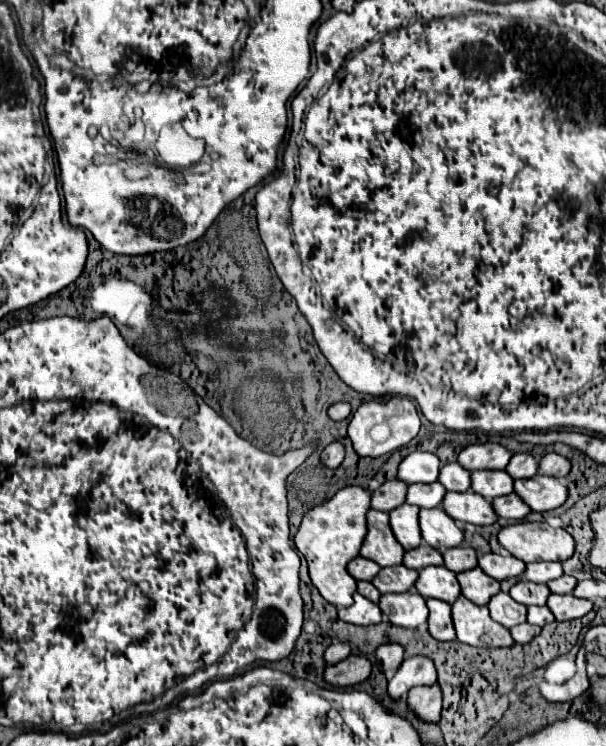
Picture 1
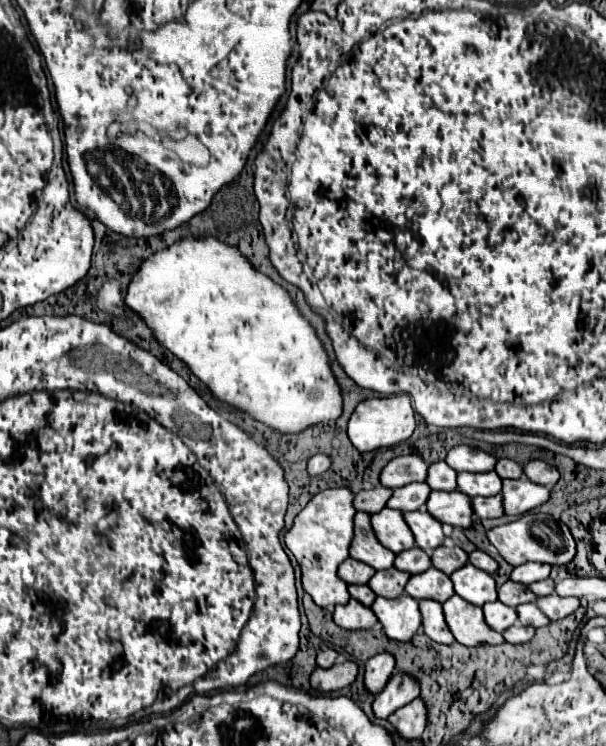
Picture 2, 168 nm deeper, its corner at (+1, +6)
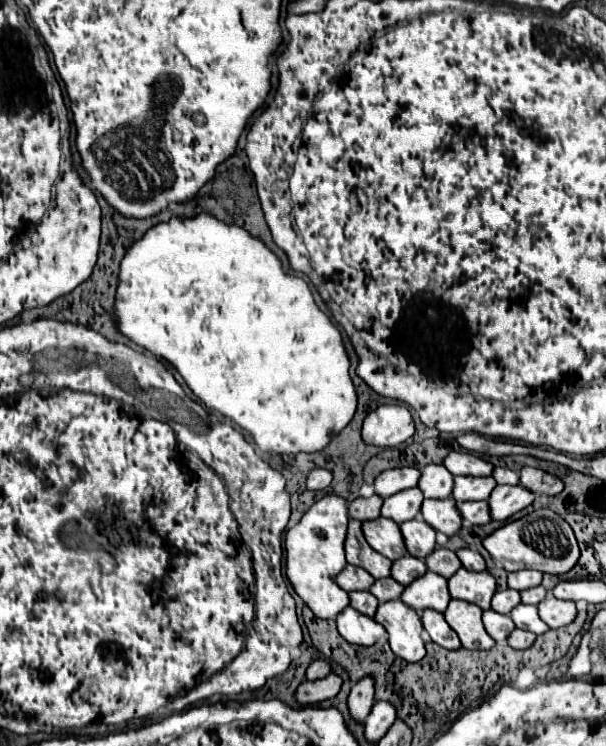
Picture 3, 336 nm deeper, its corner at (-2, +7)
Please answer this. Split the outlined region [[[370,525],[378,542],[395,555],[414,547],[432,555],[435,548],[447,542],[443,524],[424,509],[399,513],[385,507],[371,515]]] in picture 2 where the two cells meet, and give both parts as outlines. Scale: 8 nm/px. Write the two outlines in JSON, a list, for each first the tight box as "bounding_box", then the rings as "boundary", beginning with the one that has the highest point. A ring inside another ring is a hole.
[{"bounding_box":[370,508,415,555],"boundary":[[[383,508],[371,515],[370,525],[375,538],[384,548],[390,550],[390,553],[398,555],[415,547],[414,536],[399,510]]]},{"bounding_box":[403,510,447,555],"boundary":[[[426,510],[403,513],[403,518],[414,536],[415,547],[424,550],[426,554],[432,555],[435,548],[447,542],[442,528],[443,524],[438,523],[438,520]]]}]

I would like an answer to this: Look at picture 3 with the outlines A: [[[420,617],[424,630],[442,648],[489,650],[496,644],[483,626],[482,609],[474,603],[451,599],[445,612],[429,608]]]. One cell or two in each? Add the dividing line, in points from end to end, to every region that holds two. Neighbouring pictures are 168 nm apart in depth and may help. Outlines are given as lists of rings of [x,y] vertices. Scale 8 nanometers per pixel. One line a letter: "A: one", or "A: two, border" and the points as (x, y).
A: two, border (444, 612), (445, 622), (456, 634), (462, 647)

